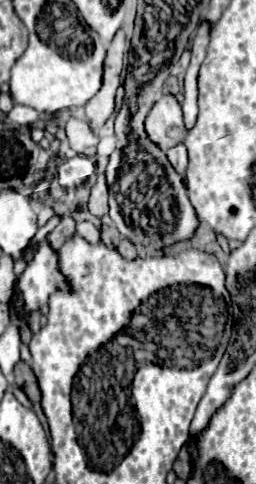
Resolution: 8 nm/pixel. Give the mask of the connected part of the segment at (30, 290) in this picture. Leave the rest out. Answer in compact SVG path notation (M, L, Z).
M46 241L40 243L34 257L28 261L26 271L20 277L20 291L26 303L26 311L32 313L48 303L48 297L56 289L64 289L64 275L58 271L58 255Z

